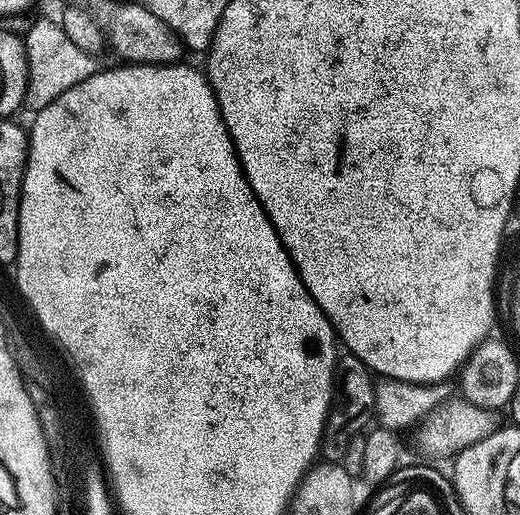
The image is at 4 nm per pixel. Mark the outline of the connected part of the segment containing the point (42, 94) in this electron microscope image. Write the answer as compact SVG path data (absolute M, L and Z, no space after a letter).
M39 17L35 24L25 34L27 44L27 98L26 110L34 113L45 109L45 105L53 105L61 93L73 89L73 85L81 85L89 77L100 70L101 63L96 56L91 55L81 45L75 45L59 23Z

